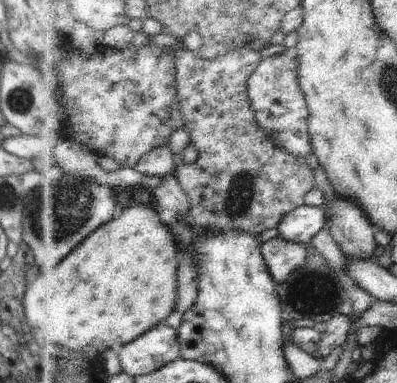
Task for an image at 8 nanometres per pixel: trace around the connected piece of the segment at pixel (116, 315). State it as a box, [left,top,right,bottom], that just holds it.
[22,205,181,353]

